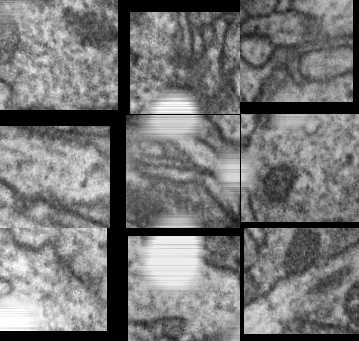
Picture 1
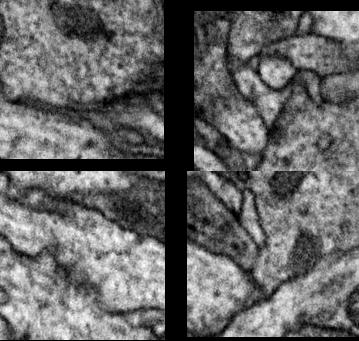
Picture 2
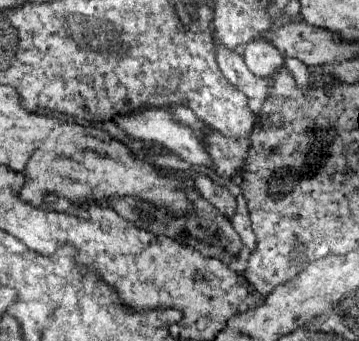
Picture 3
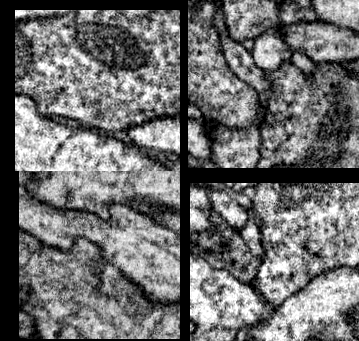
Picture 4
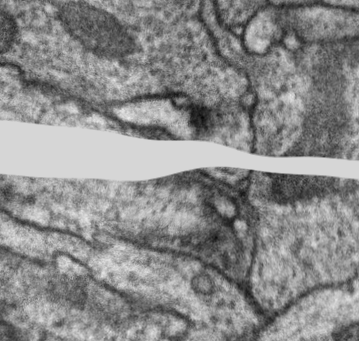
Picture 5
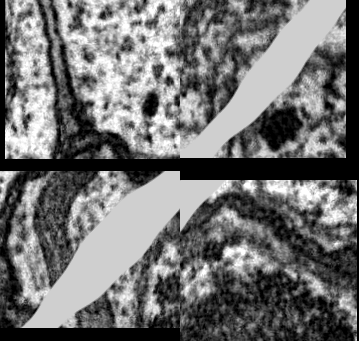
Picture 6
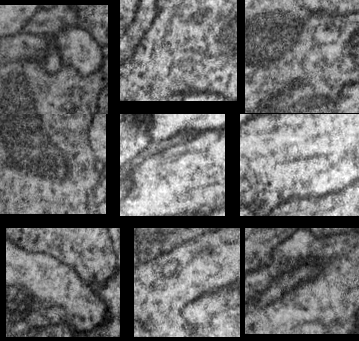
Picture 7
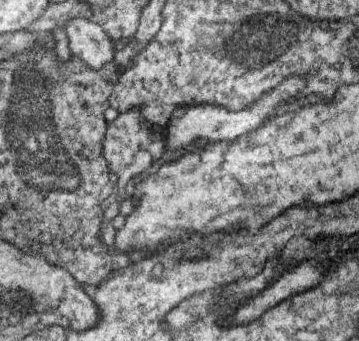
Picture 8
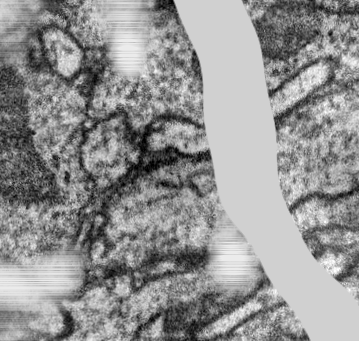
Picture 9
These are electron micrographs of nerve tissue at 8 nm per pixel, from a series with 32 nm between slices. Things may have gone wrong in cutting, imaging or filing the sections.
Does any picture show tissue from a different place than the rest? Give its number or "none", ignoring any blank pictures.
6

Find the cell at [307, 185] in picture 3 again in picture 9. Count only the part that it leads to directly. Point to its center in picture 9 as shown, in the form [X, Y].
[2, 147]

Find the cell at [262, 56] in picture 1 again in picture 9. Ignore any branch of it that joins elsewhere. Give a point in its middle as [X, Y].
[60, 51]

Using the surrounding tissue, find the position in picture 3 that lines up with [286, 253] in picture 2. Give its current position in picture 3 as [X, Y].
[279, 257]

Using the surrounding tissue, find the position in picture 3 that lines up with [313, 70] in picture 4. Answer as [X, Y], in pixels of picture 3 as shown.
[305, 73]

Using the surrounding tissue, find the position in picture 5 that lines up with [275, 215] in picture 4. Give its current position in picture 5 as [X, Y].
[265, 207]

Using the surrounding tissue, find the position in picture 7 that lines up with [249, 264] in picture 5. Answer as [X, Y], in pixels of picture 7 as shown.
[115, 249]

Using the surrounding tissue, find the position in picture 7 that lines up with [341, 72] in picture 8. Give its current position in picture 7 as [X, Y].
[346, 71]

